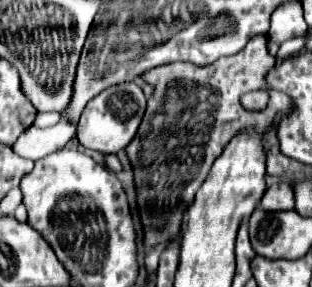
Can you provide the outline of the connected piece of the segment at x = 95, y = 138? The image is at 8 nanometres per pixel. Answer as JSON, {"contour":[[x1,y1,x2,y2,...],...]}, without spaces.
{"contour":[[125,82,125,84,107,88,85,106,77,126,77,140,81,142,81,146,89,150,95,150,101,154,117,154,137,134,137,128,145,114,145,104,147,104,147,98,135,82]]}

